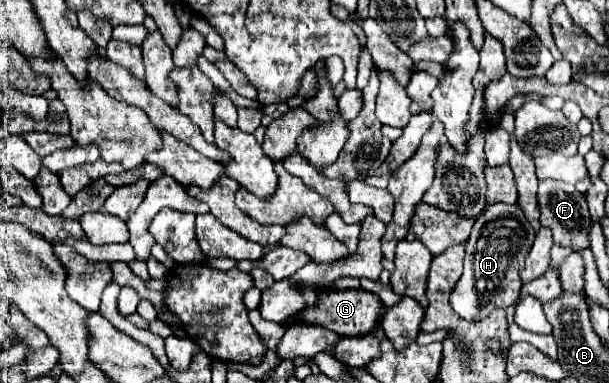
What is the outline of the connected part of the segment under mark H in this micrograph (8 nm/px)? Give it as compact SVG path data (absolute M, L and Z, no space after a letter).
M496 203L488 207L478 219L466 241L464 273L450 293L450 307L454 313L466 321L480 321L498 307L510 307L522 289L520 271L524 269L524 259L532 249L534 229L524 219L518 205Z

